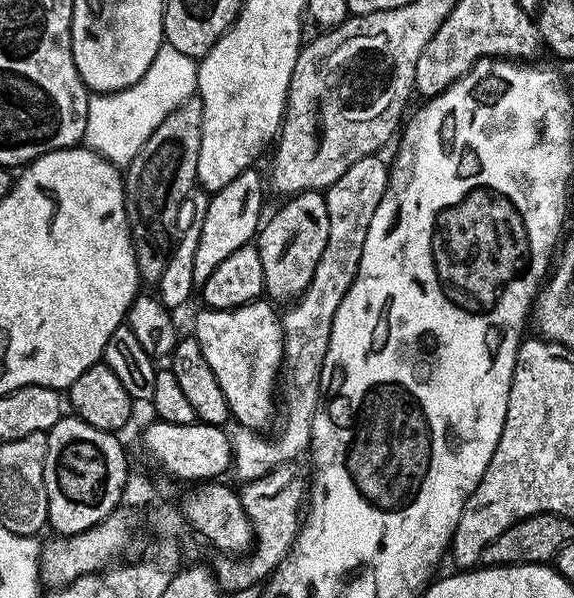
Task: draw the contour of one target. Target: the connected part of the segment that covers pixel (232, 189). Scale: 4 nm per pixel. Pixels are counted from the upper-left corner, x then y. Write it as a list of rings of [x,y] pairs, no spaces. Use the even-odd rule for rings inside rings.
[[[247,170],[241,172],[236,178],[232,178],[232,182],[228,182],[228,186],[224,186],[216,193],[209,197],[210,205],[207,206],[206,212],[201,213],[202,229],[200,230],[200,242],[196,246],[196,266],[194,267],[194,283],[195,285],[204,285],[209,280],[209,276],[220,262],[223,262],[230,254],[235,254],[236,250],[249,245],[251,241],[257,237],[260,231],[260,225],[263,223],[262,216],[262,180],[264,184],[264,176],[255,170]]]

